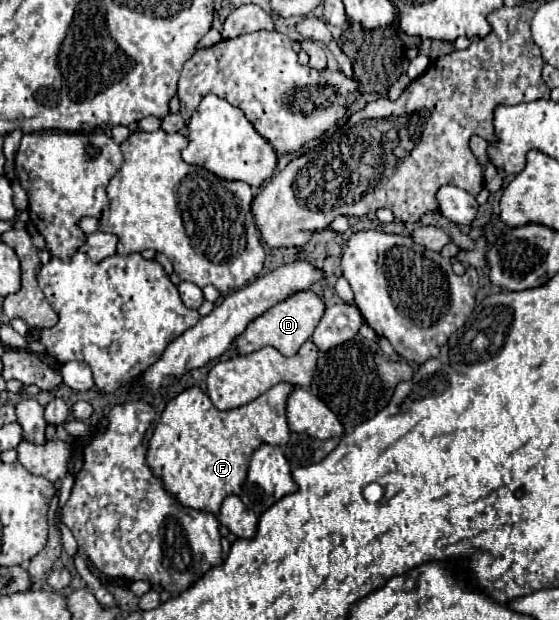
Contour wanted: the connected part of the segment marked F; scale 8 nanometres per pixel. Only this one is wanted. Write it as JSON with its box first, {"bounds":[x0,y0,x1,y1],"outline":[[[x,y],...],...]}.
{"bounds":[147,383,293,513],"outline":[[[279,383],[247,405],[219,411],[219,409],[215,409],[215,405],[211,403],[211,399],[207,397],[207,393],[201,387],[193,385],[193,387],[185,389],[183,393],[173,397],[167,403],[167,407],[163,409],[161,421],[157,423],[155,433],[149,441],[147,465],[157,475],[163,477],[165,489],[169,493],[173,493],[177,497],[177,501],[181,501],[183,505],[193,507],[193,509],[219,513],[219,507],[227,495],[239,495],[241,493],[241,485],[243,485],[245,475],[247,475],[251,453],[261,443],[285,445],[285,441],[287,441],[285,435],[289,435],[289,429],[285,433],[285,417],[287,417],[285,407],[287,407],[287,397],[291,391],[293,391],[291,383]]]}

